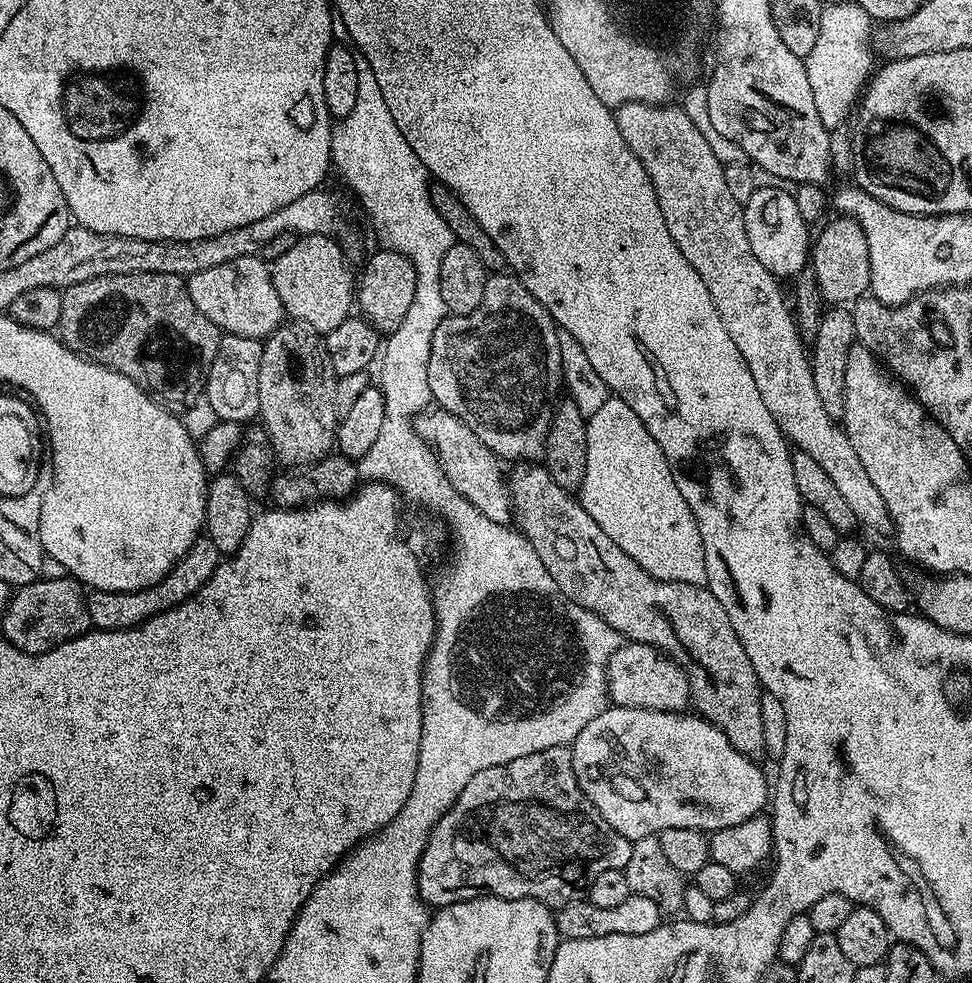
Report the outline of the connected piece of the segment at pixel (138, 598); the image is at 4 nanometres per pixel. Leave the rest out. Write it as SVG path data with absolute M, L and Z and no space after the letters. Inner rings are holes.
M197 538L190 546L188 553L154 586L143 588L137 592L111 592L110 590L92 590L87 593L88 609L92 619L92 628L109 632L110 630L126 630L145 624L150 618L162 614L193 596L214 574L214 570L222 562L222 553L214 542L206 538Z

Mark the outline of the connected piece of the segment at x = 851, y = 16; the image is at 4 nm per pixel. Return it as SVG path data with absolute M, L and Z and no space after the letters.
M852 2L852 4L825 3L822 7L822 22L818 26L818 42L814 42L814 50L810 50L810 54L803 57L802 66L810 78L810 90L814 94L814 106L818 106L818 118L822 118L822 126L830 130L839 129L843 125L840 123L847 116L849 119L850 113L857 107L862 89L870 79L870 73L874 68L874 63L872 64L874 52L870 47L873 31L874 22L866 14L866 10L862 10L859 2Z

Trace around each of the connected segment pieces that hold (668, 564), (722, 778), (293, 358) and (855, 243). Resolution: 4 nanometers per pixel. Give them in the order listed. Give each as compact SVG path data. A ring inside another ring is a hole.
M612 394L593 416L587 417L587 422L586 474L578 489L578 499L586 514L590 514L594 522L598 522L598 526L602 526L602 530L654 578L707 585L706 558L698 522L674 482L672 461L662 454L662 446L654 442L650 430L642 426L642 418L638 418L619 396Z
M610 706L583 728L582 734L578 734L578 738L572 741L570 747L578 786L582 786L586 798L590 798L590 802L596 807L598 814L602 814L602 818L606 818L606 822L610 822L610 826L614 826L614 830L618 830L618 834L622 834L627 840L635 841L647 836L655 836L671 828L697 828L698 831L709 834L718 830L726 830L728 826L738 826L750 818L761 815L770 800L770 780L769 777L768 780L764 777L764 772L760 769L761 765L757 761L751 760L746 754L739 752L730 742L730 738L726 738L726 734L722 734L722 730L718 726L714 726L703 716L693 714L688 710L663 712L662 710Z
M285 322L263 341L262 362L258 366L259 419L268 431L277 461L284 466L303 466L329 455L336 443L338 417L334 406L337 377L332 370L323 339L304 324Z
M841 215L835 219L828 225L825 223L817 236L815 233L810 248L810 271L816 278L820 299L825 305L848 306L871 289L870 249L866 246L866 234L862 234L862 226L858 226L856 220Z

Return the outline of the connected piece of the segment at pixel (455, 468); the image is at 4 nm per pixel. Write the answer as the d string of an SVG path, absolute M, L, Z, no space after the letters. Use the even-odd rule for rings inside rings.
M429 406L418 413L414 427L416 433L432 447L450 486L454 486L462 498L478 506L478 510L482 510L490 522L508 524L512 520L512 495L508 492L506 472L500 469L501 461L489 450L486 442L482 442L482 438L478 438L478 434L466 426L466 422L445 408Z

